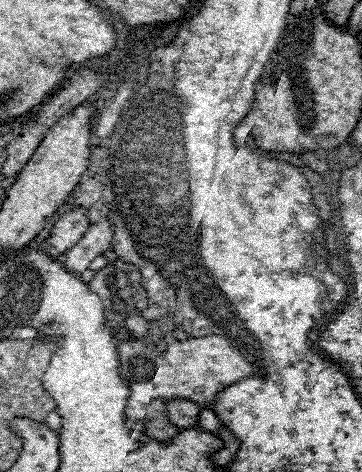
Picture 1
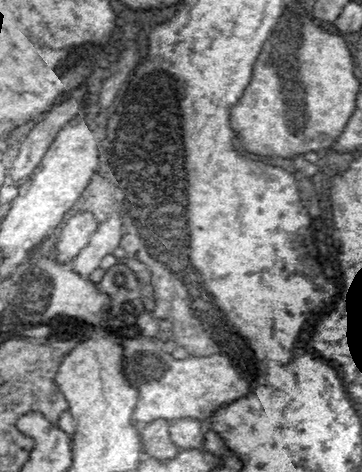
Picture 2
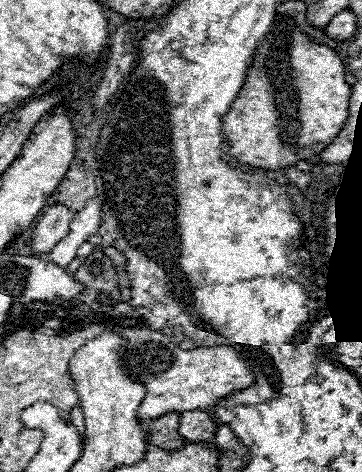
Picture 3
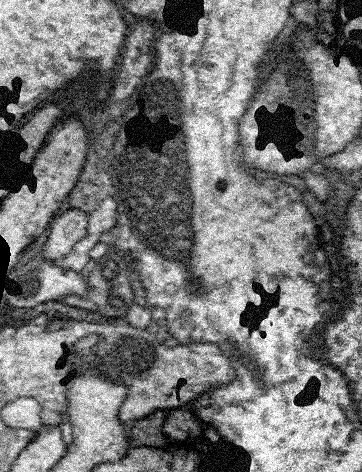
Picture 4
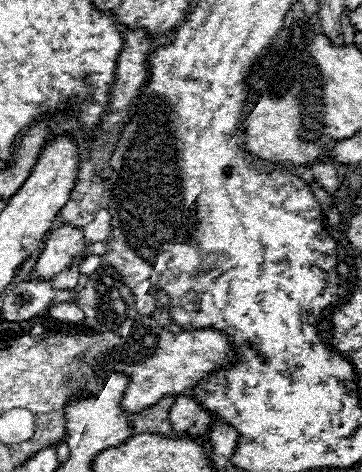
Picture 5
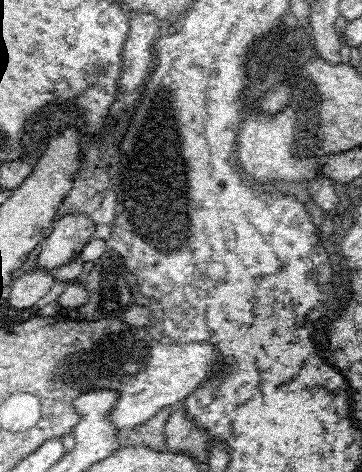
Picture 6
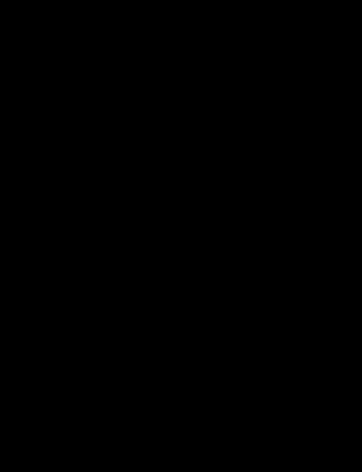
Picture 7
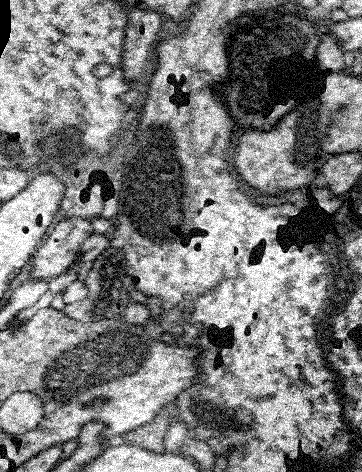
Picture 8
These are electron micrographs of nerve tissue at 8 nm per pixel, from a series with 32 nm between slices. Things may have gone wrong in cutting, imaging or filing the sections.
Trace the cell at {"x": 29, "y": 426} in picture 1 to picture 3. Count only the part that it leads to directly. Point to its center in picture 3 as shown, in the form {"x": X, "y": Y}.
{"x": 61, "y": 450}

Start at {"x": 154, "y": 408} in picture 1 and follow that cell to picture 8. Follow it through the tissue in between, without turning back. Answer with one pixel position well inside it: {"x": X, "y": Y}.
{"x": 151, "y": 436}

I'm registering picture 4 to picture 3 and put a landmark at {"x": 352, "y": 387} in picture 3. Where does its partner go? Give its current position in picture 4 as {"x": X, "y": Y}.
{"x": 337, "y": 385}

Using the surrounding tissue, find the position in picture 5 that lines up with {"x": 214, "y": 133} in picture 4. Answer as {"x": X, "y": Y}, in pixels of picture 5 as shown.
{"x": 208, "y": 147}

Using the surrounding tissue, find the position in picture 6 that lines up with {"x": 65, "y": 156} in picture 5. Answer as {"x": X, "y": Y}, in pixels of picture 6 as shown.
{"x": 71, "y": 142}

